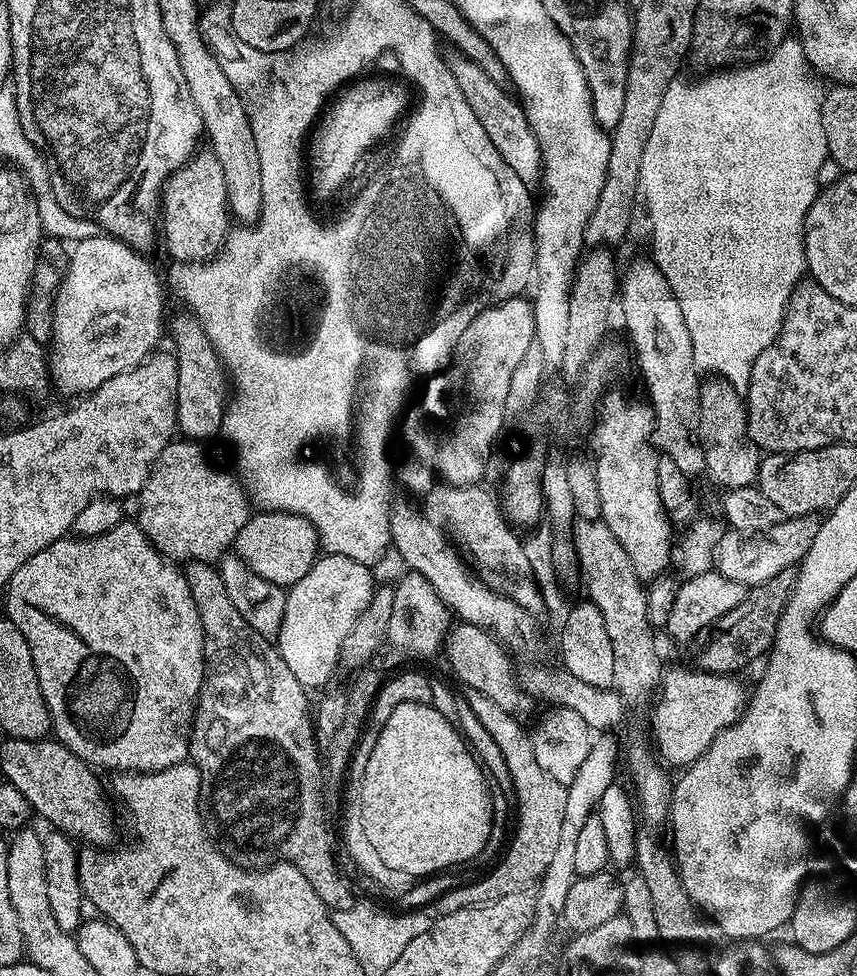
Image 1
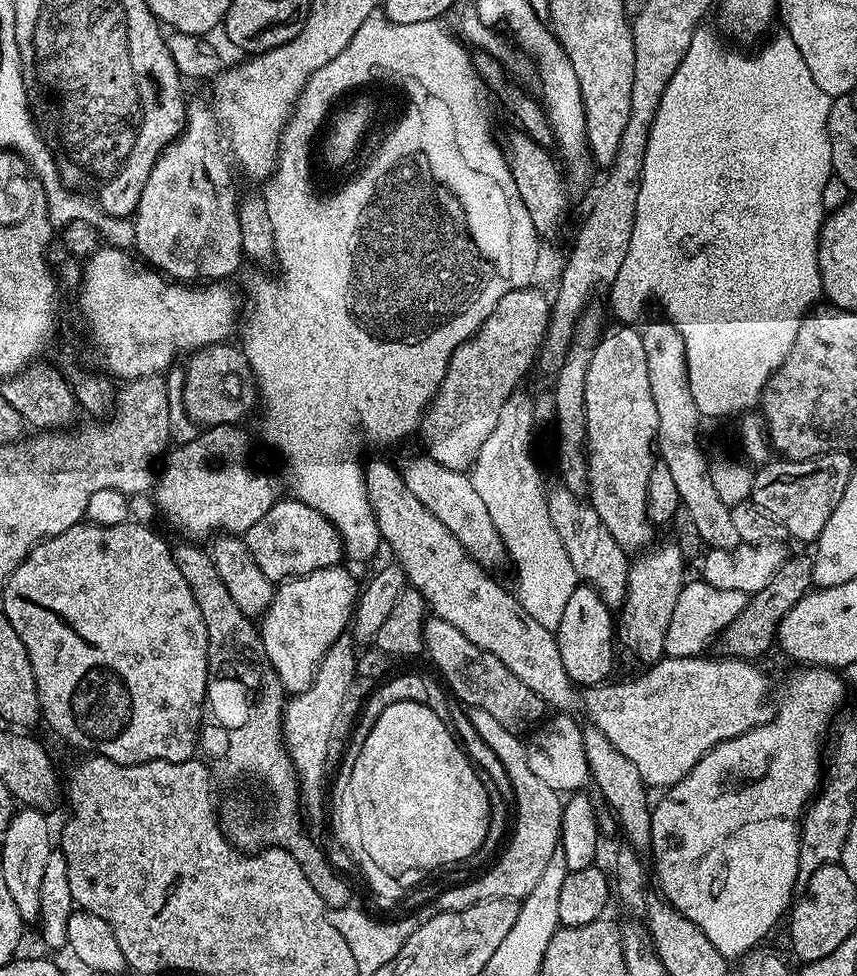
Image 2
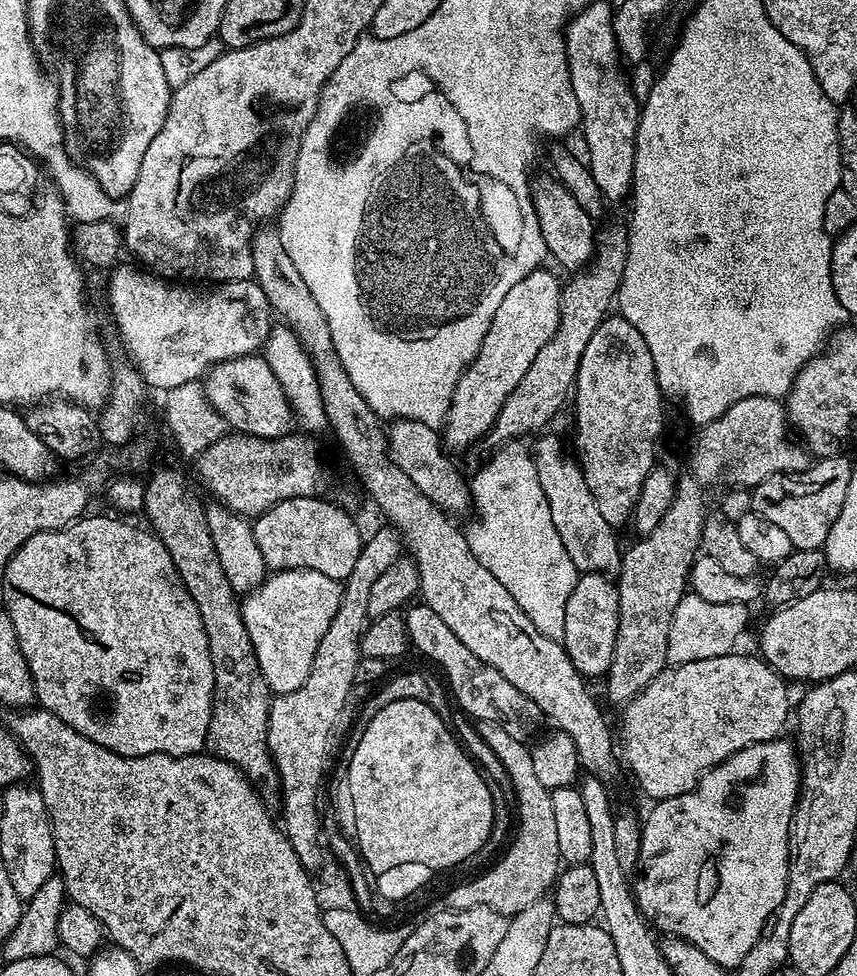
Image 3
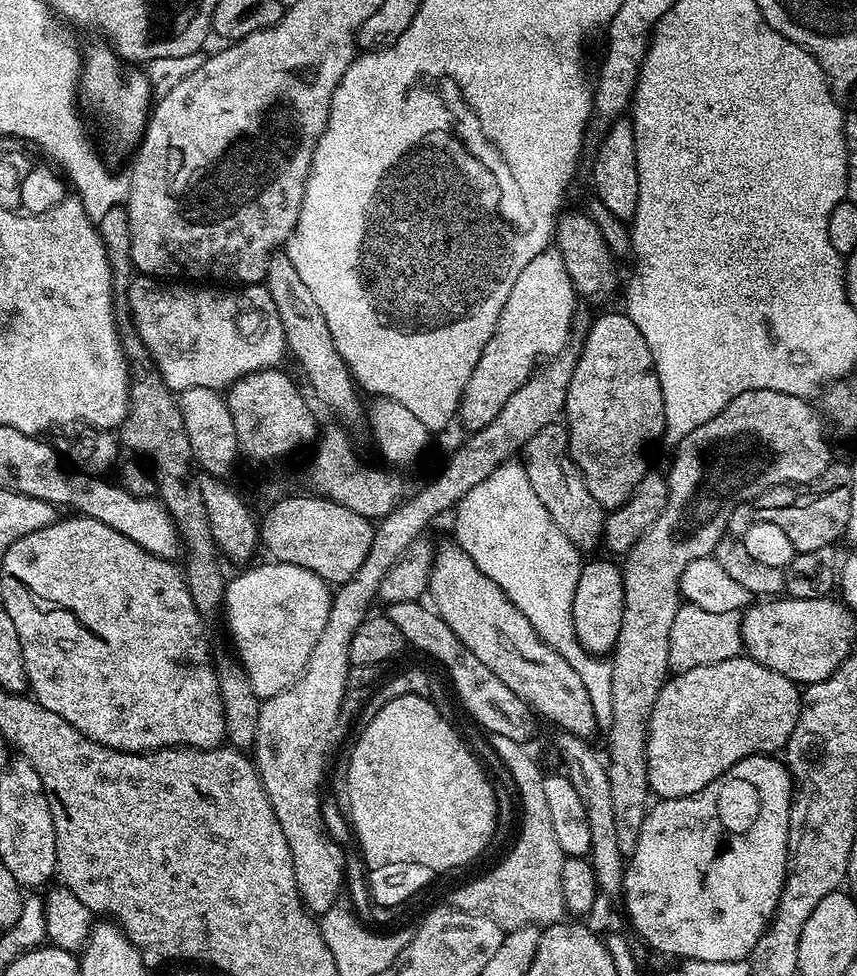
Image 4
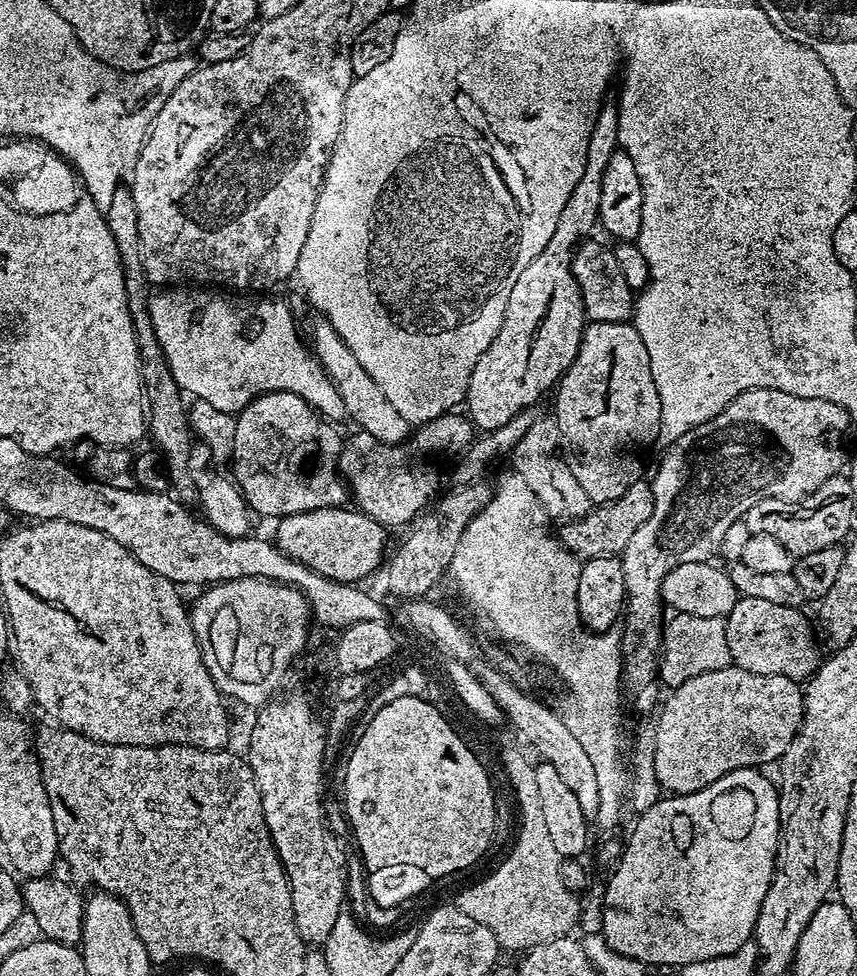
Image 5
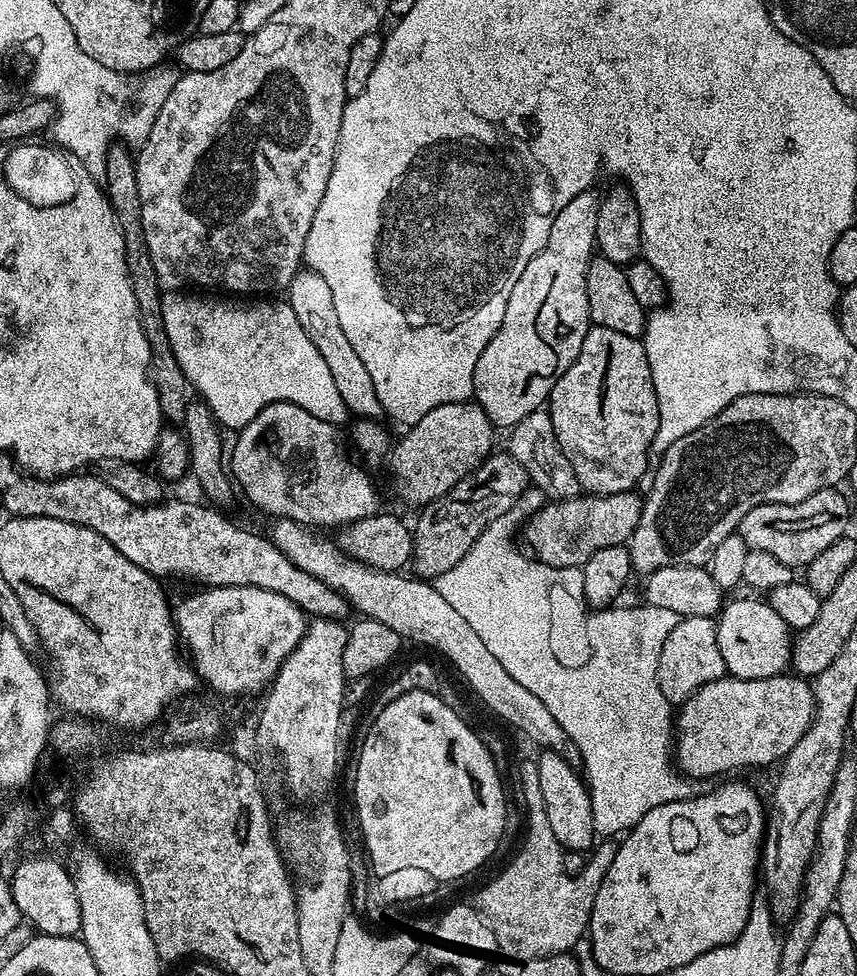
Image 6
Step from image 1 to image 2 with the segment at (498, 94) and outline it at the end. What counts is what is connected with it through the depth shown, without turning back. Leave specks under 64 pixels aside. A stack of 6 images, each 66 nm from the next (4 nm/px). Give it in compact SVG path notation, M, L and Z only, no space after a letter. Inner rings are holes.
M523 130L515 131L510 133L508 141L503 141L502 144L504 156L510 166L510 174L514 178L514 184L518 186L518 194L522 194L522 202L526 202L526 210L530 210L530 220L534 222L536 233L545 241L552 240L559 234L560 227L568 216L568 188L564 185L565 173L557 157L549 149L540 146Z

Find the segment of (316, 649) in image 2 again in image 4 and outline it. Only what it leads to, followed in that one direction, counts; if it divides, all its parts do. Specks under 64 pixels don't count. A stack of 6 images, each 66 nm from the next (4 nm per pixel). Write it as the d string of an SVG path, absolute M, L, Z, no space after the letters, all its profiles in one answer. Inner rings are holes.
M267 563L260 564L257 568L245 567L241 576L236 576L233 580L231 577L224 586L222 605L222 617L228 623L228 632L236 643L235 655L248 676L254 694L261 698L278 694L300 677L318 637L322 635L322 629L326 627L326 618L332 605L330 585L318 574L293 564Z

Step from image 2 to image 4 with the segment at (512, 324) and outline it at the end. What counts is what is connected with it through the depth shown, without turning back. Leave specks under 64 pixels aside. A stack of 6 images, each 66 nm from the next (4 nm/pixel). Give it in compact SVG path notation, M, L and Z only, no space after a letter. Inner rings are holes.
M545 250L526 262L522 274L518 274L518 282L510 289L506 306L502 306L494 334L486 342L486 350L482 350L470 382L466 382L460 398L459 423L464 423L468 430L490 426L498 418L498 410L506 406L506 398L531 378L538 365L569 347L568 335L574 332L578 315L576 300L576 287L570 274L566 274L559 252Z

